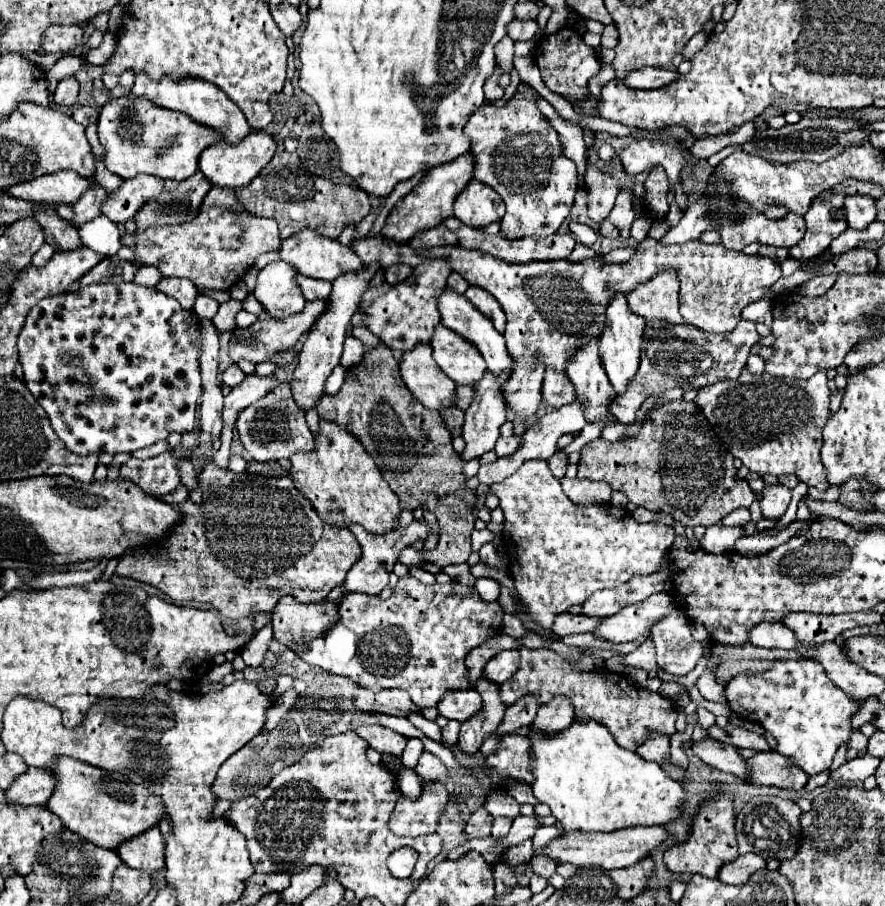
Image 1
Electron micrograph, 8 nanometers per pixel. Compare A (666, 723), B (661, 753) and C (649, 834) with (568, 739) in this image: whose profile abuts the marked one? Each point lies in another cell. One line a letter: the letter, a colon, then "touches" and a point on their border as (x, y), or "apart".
A: touches (608, 731)
B: touches (660, 767)
C: touches (614, 830)

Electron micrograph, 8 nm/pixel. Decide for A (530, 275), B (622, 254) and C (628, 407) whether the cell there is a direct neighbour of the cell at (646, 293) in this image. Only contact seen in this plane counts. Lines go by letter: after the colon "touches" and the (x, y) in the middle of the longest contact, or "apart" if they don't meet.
A: touches (678, 290)
B: apart
C: touches (667, 322)

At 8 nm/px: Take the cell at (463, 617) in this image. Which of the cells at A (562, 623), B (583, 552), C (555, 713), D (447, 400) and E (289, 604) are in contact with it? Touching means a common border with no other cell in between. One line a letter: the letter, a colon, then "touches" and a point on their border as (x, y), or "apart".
A: apart
B: apart
C: apart
D: apart
E: touches (321, 633)

